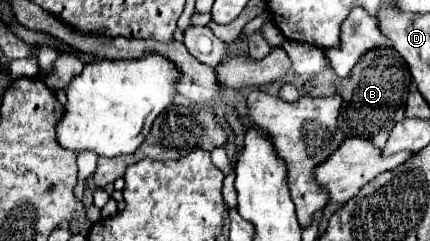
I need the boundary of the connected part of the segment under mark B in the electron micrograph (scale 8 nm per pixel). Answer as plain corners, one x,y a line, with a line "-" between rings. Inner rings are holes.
380,47
368,51
352,73
346,79
340,79
332,69
326,69
312,77
306,87
310,95
340,95
344,99
340,115
338,115
338,129
346,137
364,137
370,139
374,133
380,129
390,129
396,121
404,119
404,101
410,85
410,71
402,57
390,49
390,47

